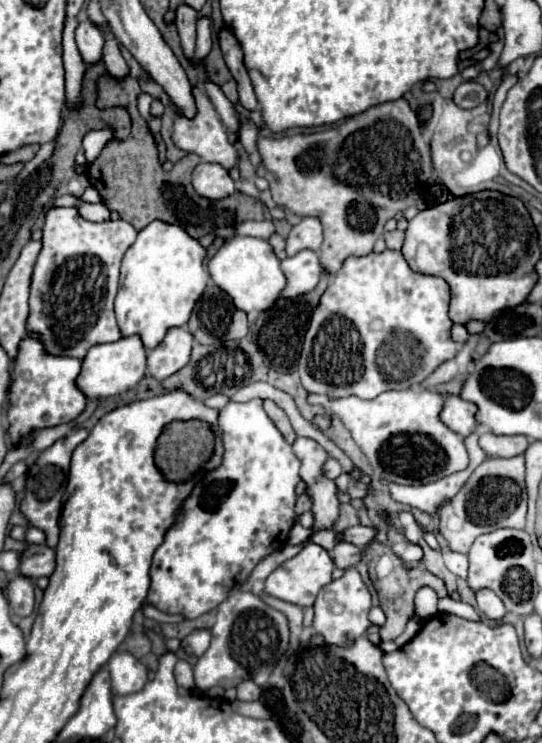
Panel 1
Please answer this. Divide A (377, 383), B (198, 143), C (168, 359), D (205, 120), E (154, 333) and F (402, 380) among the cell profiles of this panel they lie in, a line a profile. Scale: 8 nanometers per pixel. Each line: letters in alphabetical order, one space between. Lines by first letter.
A F
B D
C
E

